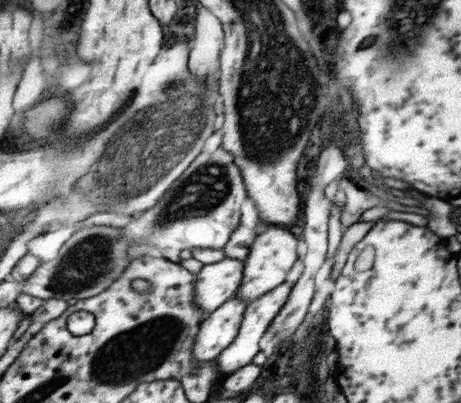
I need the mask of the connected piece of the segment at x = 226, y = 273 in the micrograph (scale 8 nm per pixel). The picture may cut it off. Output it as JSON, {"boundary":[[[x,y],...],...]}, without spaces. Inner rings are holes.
{"boundary":[[[224,257],[222,260],[204,265],[200,272],[196,275],[196,304],[200,308],[204,308],[204,312],[208,315],[218,310],[228,300],[234,298],[243,286],[244,267],[247,266],[244,260],[236,260],[236,258]]]}

